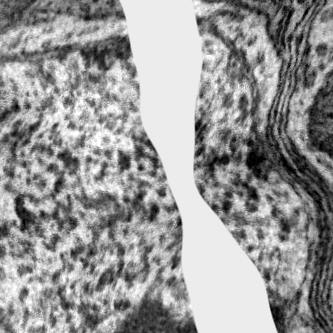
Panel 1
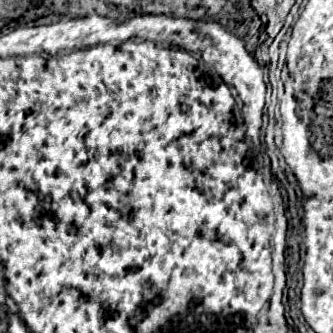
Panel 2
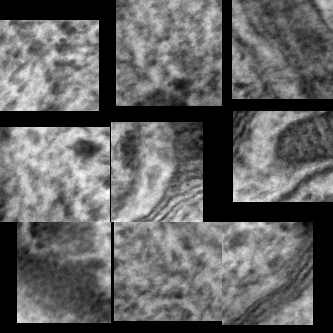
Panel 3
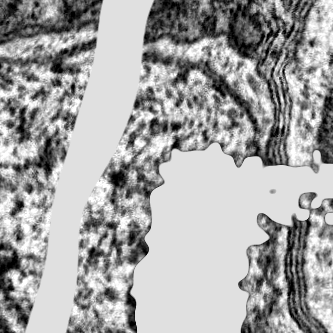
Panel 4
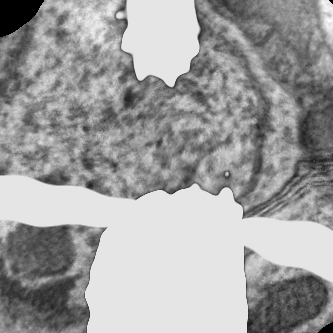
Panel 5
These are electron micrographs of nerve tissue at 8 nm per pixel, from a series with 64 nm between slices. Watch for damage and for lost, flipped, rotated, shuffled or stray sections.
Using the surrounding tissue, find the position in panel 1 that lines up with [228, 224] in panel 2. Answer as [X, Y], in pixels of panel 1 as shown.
[250, 217]

